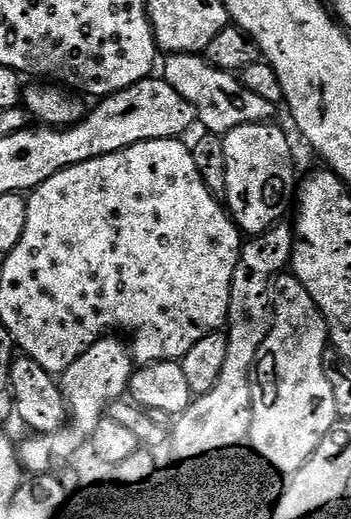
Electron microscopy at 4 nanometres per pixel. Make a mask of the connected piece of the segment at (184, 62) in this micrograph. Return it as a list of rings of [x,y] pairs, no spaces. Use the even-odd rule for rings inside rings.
[[[200,54],[195,55],[169,55],[166,58],[163,77],[179,97],[191,101],[191,105],[197,114],[197,123],[208,134],[224,136],[231,129],[239,129],[239,125],[255,125],[256,123],[268,123],[274,117],[275,104],[271,101],[263,101],[251,93],[242,85],[240,78],[232,71],[221,71],[212,67],[208,59]]]

